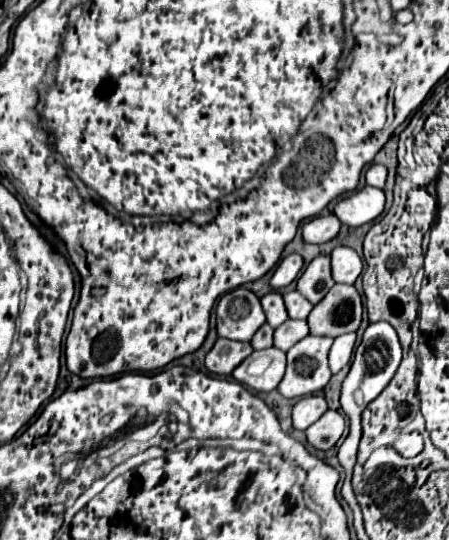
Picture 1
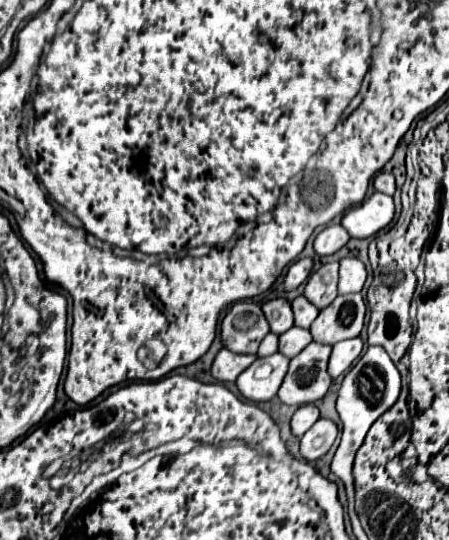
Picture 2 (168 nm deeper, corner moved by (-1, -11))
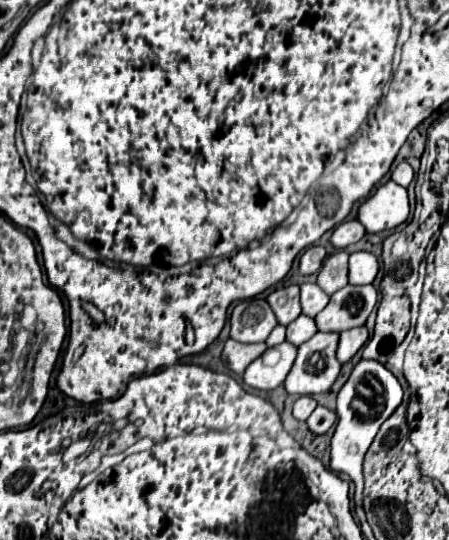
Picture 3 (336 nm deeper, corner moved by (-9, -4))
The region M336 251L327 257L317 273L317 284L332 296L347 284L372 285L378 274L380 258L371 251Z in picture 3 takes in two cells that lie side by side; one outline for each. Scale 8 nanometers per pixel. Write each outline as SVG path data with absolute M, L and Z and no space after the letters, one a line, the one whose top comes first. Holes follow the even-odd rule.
M371 251L349 252L349 284L372 285L378 274L380 258L377 258L375 253Z
M348 250L336 251L323 262L323 267L317 273L317 284L328 296L332 296L340 288L347 286L349 283L348 273Z

